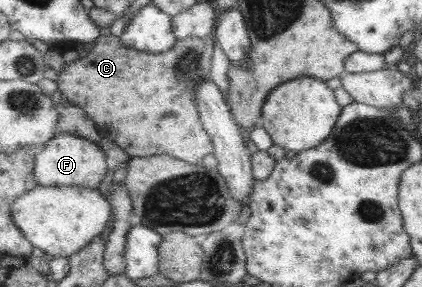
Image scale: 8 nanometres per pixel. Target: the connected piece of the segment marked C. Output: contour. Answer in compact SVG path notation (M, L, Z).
M212 35L182 38L167 52L152 53L127 46L120 36L101 36L93 42L94 46L88 55L65 64L56 81L58 90L64 98L81 106L89 118L96 122L103 136L115 142L130 158L168 154L199 165L205 156L215 152L213 139L203 126L199 105L195 101L197 86L211 78L213 42Z

